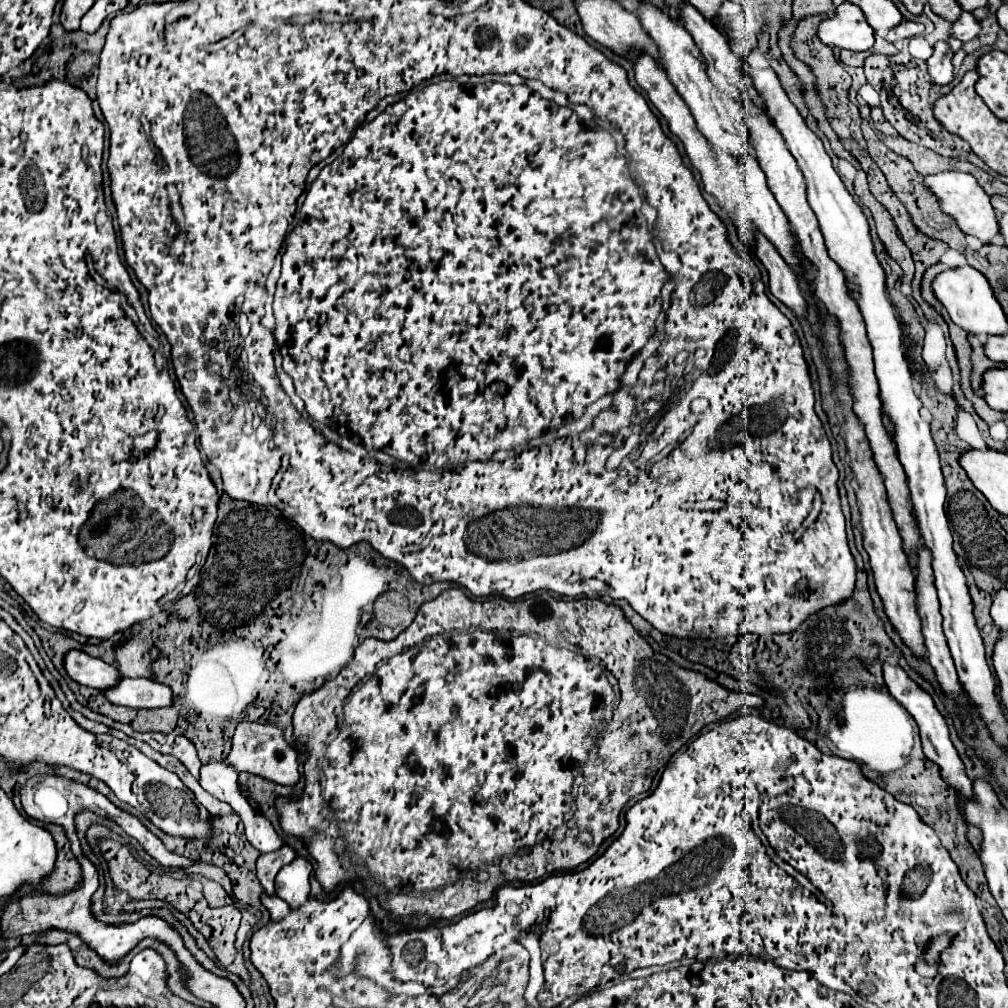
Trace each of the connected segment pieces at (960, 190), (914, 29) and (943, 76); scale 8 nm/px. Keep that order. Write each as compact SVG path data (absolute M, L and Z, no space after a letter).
M940 172L924 178L924 186L930 190L930 194L936 196L940 204L940 212L946 214L956 222L956 226L968 234L976 236L982 244L990 244L992 238L998 238L998 222L994 208L990 204L988 194L980 188L976 178L972 174L962 174L962 172Z
M900 22L898 26L894 26L888 34L886 34L886 40L888 42L896 42L898 38L912 38L912 36L918 36L924 32L924 26L920 22Z
M946 42L934 44L934 54L928 58L928 74L932 78L932 84L944 86L952 80L952 52Z

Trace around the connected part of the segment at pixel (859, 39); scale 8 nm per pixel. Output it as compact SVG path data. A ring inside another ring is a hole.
M842 2L834 16L824 18L818 24L818 38L832 48L844 48L852 52L870 50L874 44L874 30L866 24L866 18L854 4Z

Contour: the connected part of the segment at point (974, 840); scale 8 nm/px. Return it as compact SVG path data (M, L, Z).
M968 824L968 832L966 832L966 836L968 836L968 842L974 846L974 850L980 852L980 844L982 844L982 830L980 830L978 826Z

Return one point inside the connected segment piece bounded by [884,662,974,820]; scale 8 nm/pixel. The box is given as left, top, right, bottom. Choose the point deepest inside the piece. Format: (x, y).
(938, 748)

